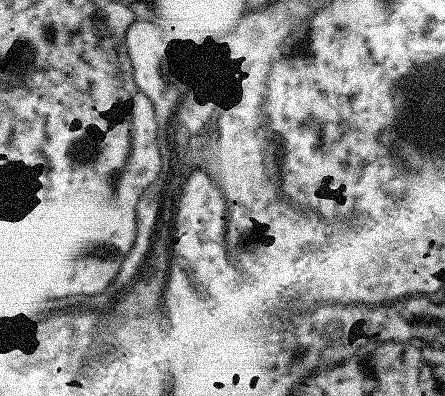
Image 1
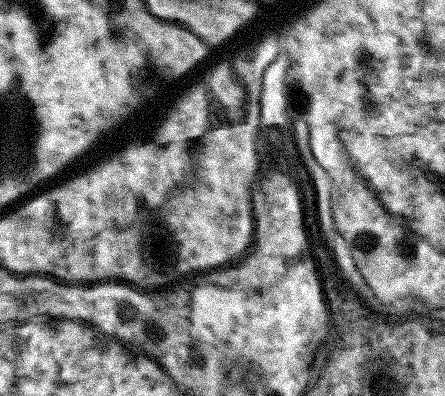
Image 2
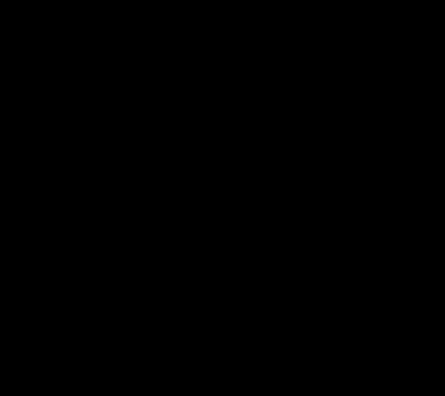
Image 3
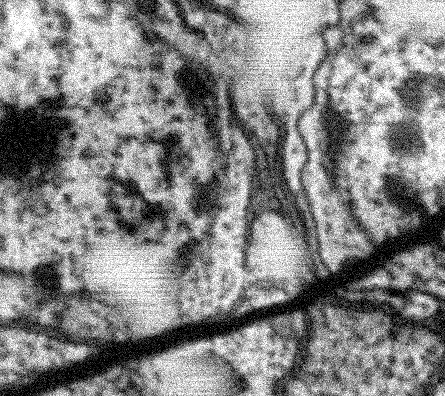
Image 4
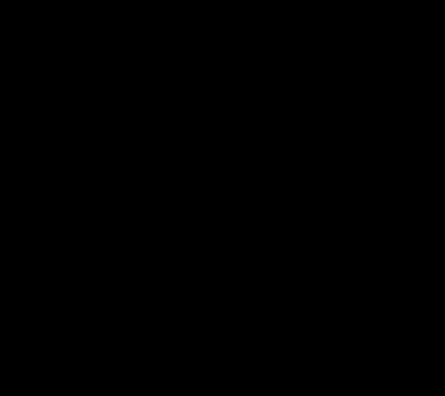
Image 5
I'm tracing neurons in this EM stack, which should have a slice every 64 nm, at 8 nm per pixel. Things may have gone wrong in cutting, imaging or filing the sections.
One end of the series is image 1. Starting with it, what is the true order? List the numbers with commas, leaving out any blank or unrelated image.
1, 2, 4

